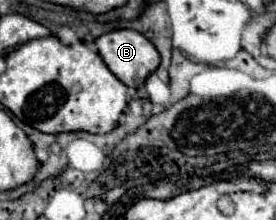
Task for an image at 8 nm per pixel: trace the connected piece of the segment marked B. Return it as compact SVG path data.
M133 29L105 33L95 43L113 75L133 89L139 89L161 63L157 47Z

